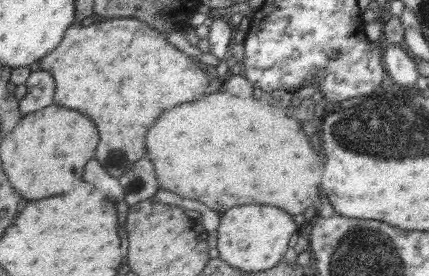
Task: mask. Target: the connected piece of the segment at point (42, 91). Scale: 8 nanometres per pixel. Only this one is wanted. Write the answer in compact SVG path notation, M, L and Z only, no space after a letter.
M41 69L31 71L25 85L26 93L19 98L21 114L29 114L53 104L55 77L52 73Z

